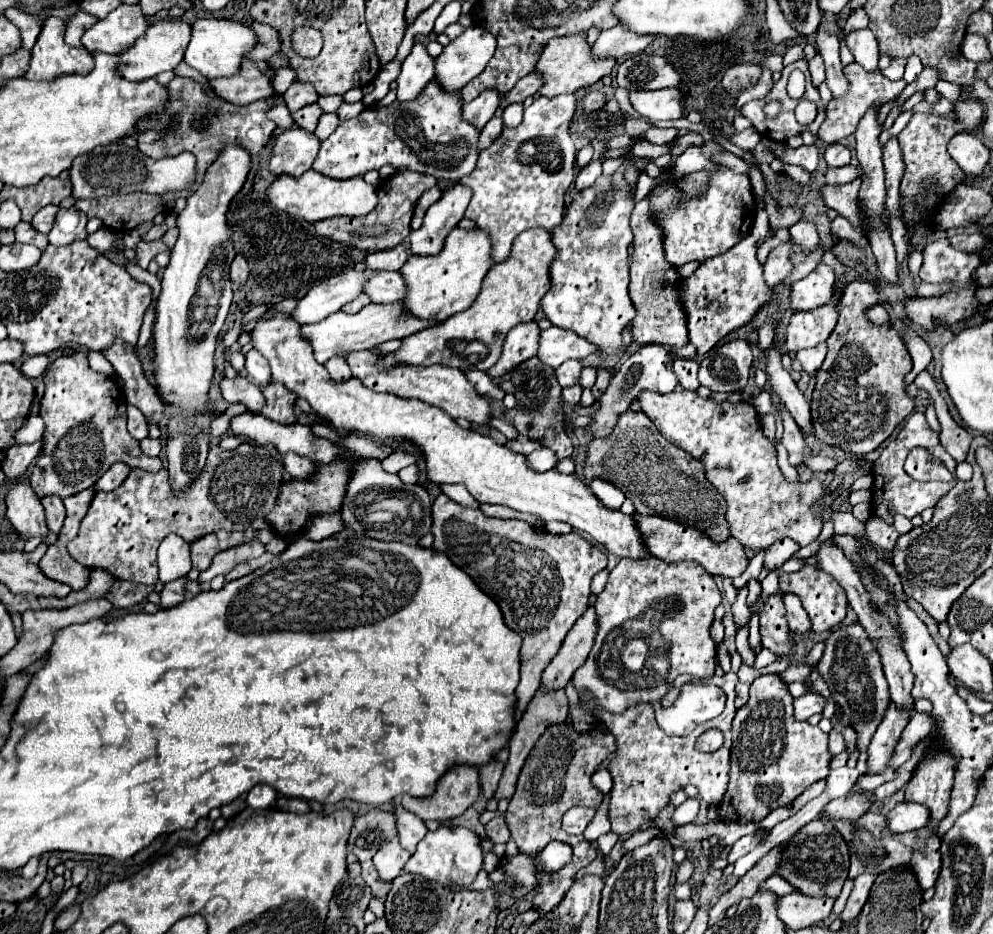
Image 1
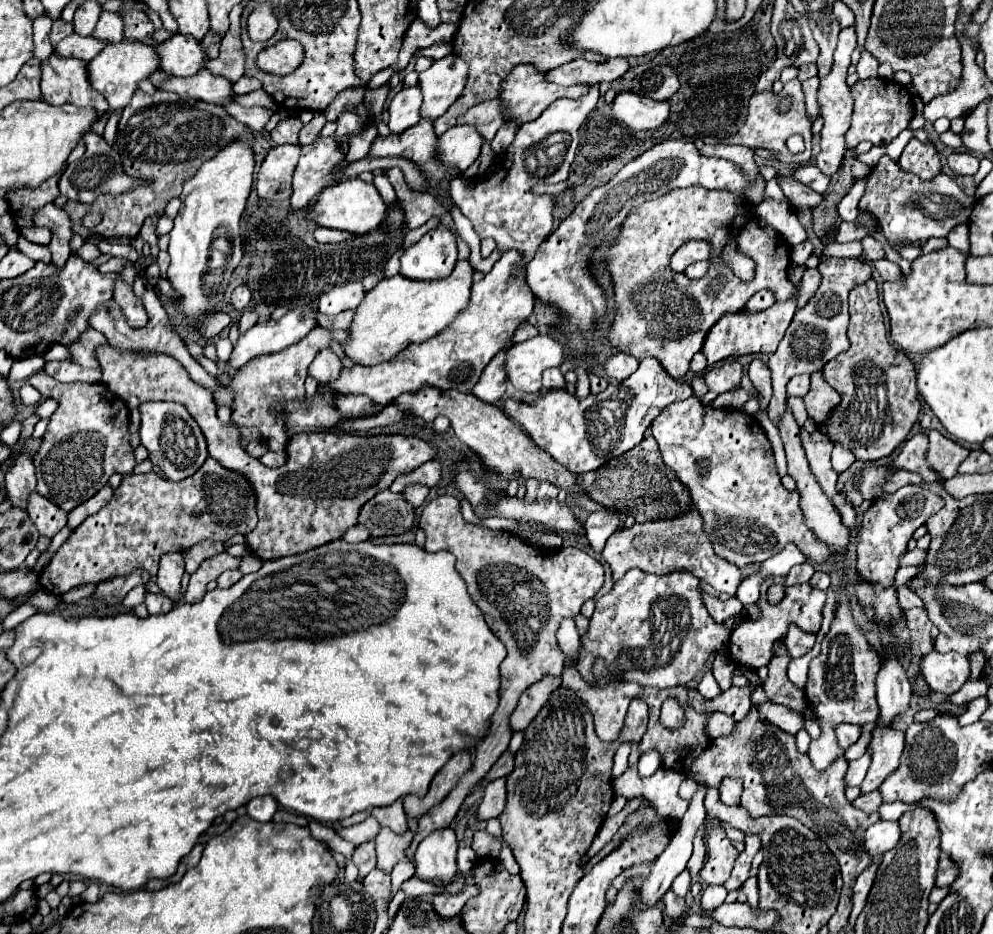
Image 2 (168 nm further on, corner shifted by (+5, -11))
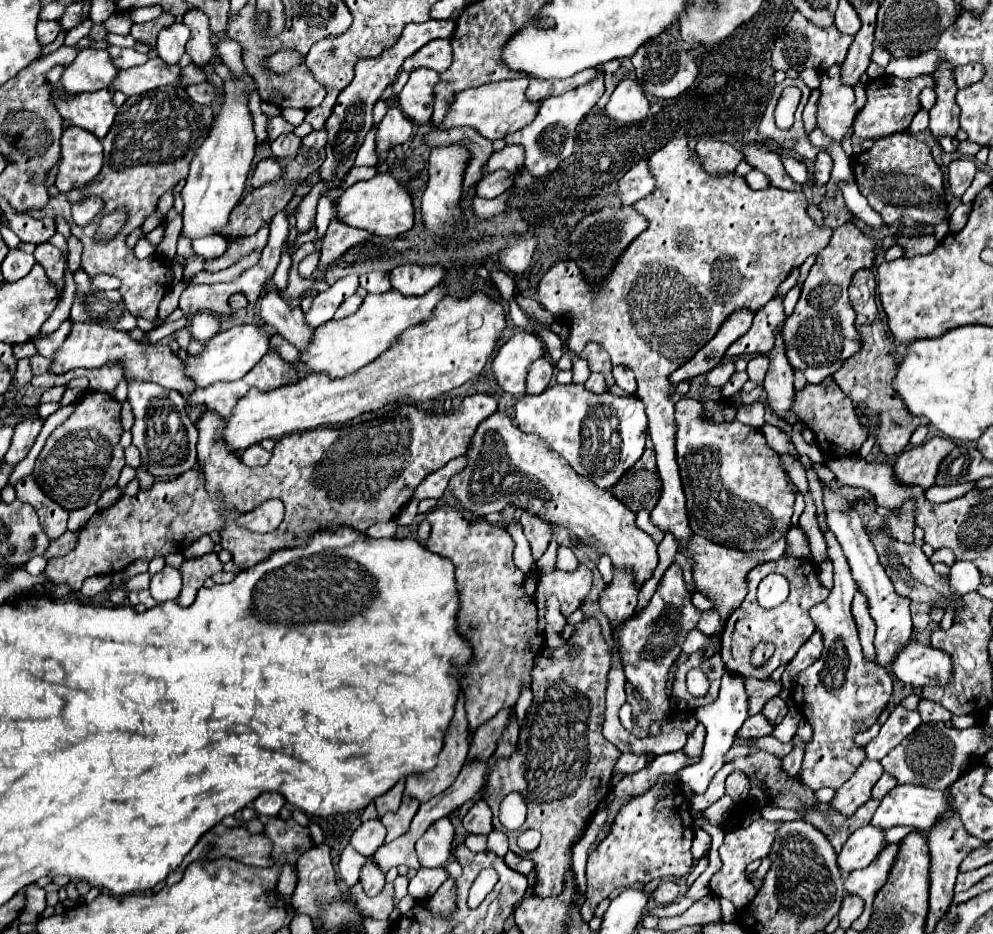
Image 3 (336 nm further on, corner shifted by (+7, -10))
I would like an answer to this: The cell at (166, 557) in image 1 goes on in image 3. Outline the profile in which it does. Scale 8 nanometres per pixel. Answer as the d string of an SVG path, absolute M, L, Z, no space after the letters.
M165 566L159 574L155 574L151 578L151 596L159 602L167 602L167 600L177 600L181 592L181 572Z

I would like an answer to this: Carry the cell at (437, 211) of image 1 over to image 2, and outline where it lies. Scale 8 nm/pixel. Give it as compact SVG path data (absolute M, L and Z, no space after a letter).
M445 225L429 231L419 243L401 255L401 277L413 281L437 281L451 275L457 261L455 233Z

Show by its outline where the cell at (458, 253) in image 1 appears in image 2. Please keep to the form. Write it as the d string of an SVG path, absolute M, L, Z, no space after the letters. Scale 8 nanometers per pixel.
M457 261L453 273L441 281L409 281L401 275L383 279L361 301L349 327L349 337L341 343L345 357L355 365L371 367L393 359L411 343L427 341L441 333L453 317L469 303L473 283L473 267L467 261Z

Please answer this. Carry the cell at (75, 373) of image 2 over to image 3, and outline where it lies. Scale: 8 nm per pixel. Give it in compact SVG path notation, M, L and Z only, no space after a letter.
M35 354L35 356L31 358L31 370L33 370L33 374L47 374L49 368L51 368L51 362L53 362L51 358L43 360L43 356Z

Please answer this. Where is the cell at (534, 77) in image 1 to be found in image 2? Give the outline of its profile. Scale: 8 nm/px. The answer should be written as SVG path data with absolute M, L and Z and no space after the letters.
M497 99L475 105L457 117L457 125L473 125L485 141L491 141L501 127L501 105L497 105Z

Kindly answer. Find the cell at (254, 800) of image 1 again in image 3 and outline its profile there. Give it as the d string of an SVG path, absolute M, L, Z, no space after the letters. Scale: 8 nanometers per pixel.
M265 792L259 798L255 798L253 808L255 812L265 814L265 816L277 816L283 804L285 804L285 798L279 792Z

